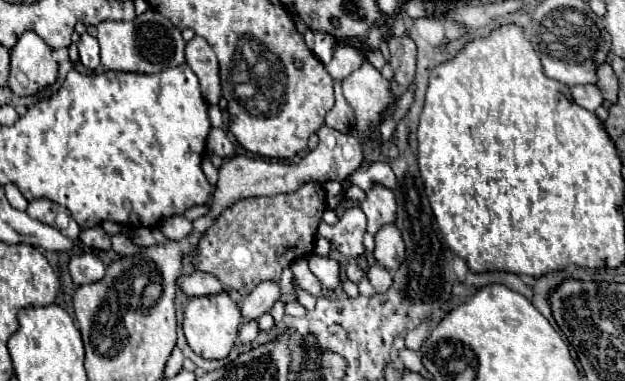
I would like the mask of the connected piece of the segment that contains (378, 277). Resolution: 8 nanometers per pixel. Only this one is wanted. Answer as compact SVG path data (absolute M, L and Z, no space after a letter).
M373 265L373 267L369 269L367 277L369 277L369 281L371 281L371 285L375 287L377 293L385 293L385 291L391 287L391 283L393 283L391 273L389 273L387 269L383 269L381 265Z

